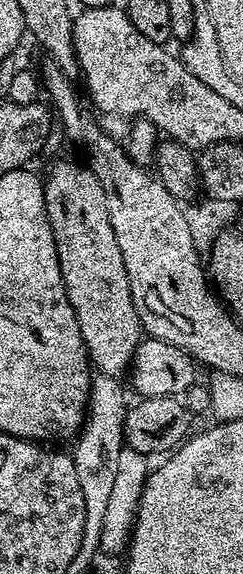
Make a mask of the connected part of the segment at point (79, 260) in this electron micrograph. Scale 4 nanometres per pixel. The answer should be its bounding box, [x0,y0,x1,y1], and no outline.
[44,161,142,378]

